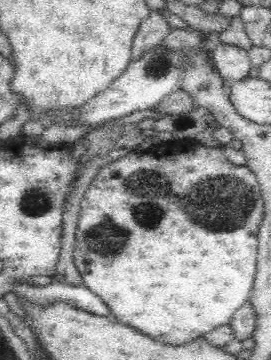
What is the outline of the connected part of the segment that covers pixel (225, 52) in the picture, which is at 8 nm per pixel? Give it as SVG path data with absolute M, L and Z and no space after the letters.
M220 43L211 53L213 65L224 80L243 80L255 74L247 50Z

